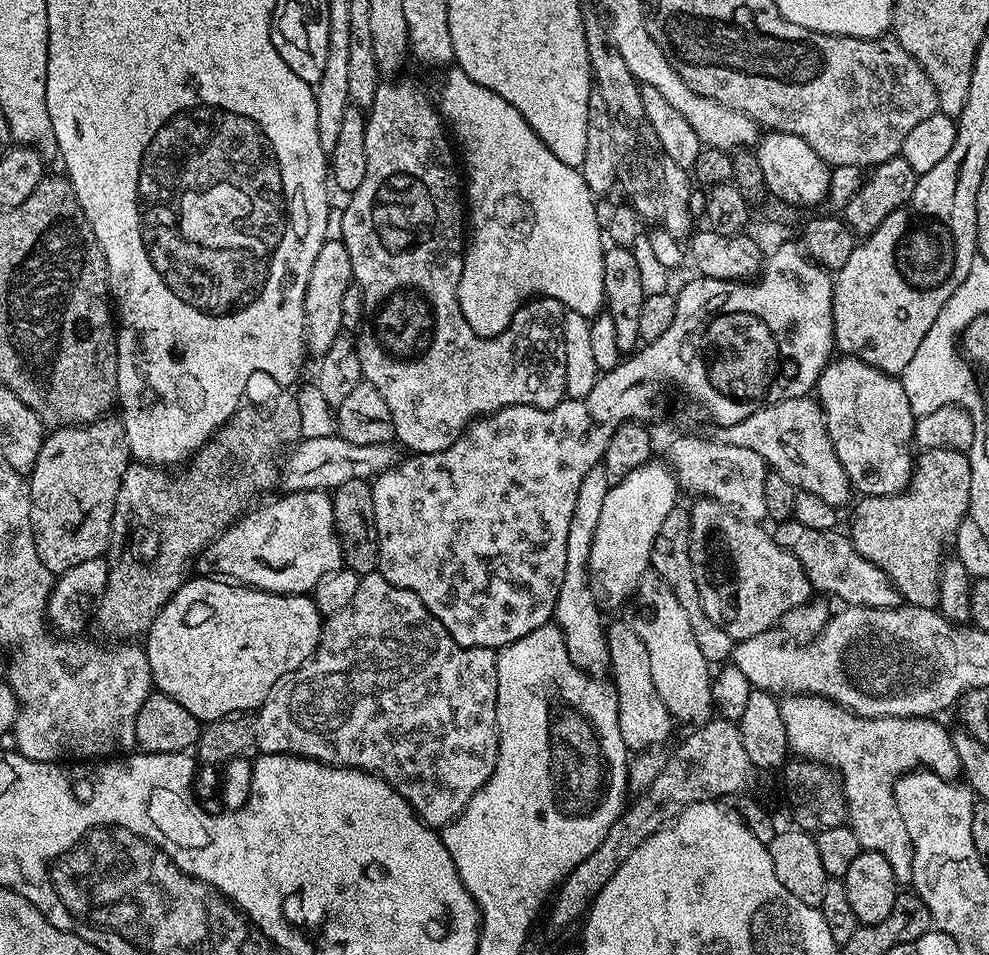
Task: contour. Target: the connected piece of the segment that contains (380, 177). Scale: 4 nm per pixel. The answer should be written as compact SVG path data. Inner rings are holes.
M388 78L385 79L378 86L378 90L374 94L374 102L372 107L367 109L366 119L364 121L364 129L366 130L366 178L362 178L362 186L358 186L358 190L354 190L348 197L348 205L344 208L344 213L340 216L340 232L338 232L339 239L343 240L346 246L346 254L350 254L350 266L352 267L352 279L355 287L362 294L364 299L364 314L358 325L358 333L355 337L356 349L358 350L358 358L362 362L362 370L364 371L364 380L367 383L373 384L378 390L378 394L382 394L382 398L386 398L386 406L390 410L392 415L392 421L394 422L394 430L396 431L395 439L401 440L402 443L408 447L409 453L415 454L418 452L437 452L438 450L446 450L446 446L450 446L454 443L459 436L464 433L465 428L474 420L480 419L481 416L491 416L492 413L502 410L503 408L509 408L510 406L518 406L519 404L529 404L535 408L553 408L558 406L566 398L566 350L564 349L564 343L562 342L562 322L564 321L565 307L560 304L554 298L549 296L538 296L523 304L520 309L514 314L514 318L510 322L510 326L506 330L502 330L502 334L497 336L477 336L475 330L468 325L466 318L462 314L460 309L460 303L458 302L458 282L462 278L462 270L464 269L464 249L466 247L466 208L462 203L462 176L456 173L456 160L458 164L458 156L454 151L453 145L450 143L449 133L446 131L446 125L440 115L439 107L415 84L412 80L396 80L400 78Z

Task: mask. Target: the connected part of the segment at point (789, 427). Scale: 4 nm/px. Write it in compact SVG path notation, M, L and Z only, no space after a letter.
M811 395L766 406L750 414L750 418L742 418L742 422L727 425L723 432L724 443L754 450L771 471L786 478L786 482L799 491L817 495L833 506L841 506L853 499L852 483L848 481L846 470L842 470L842 462L838 462L838 454L824 425L824 410Z

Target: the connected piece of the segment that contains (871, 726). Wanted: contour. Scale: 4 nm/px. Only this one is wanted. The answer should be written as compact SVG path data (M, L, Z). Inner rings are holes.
M792 694L781 703L782 722L786 722L786 738L788 739L788 747L797 757L806 760L816 760L820 764L827 766L829 769L837 768L840 771L839 779L842 781L842 796L846 801L846 820L854 830L854 834L858 838L861 849L869 852L877 852L886 858L886 862L890 862L890 866L894 870L897 881L908 882L912 879L912 843L908 837L906 826L902 822L902 814L898 814L898 806L896 799L892 793L892 788L901 776L917 770L927 770L938 774L943 780L955 781L961 775L960 771L960 755L958 750L954 750L952 745L952 732L944 729L939 724L939 719L929 718L926 716L879 716L878 718L870 718L869 716L858 716L851 710L845 710L839 704L833 704L830 700L825 700L823 696L813 696L811 694Z

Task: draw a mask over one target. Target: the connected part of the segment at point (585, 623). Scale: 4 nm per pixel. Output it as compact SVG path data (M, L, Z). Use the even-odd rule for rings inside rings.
M597 466L582 478L582 486L578 486L578 499L574 502L574 518L570 518L570 535L566 538L566 570L562 574L562 586L558 590L554 623L564 635L564 645L568 648L568 659L581 670L593 670L601 664L608 663L608 641L606 639L606 624L600 621L601 605L592 592L588 582L588 559L590 546L594 546L594 530L598 530L598 517L602 515L602 506L606 502L606 494L610 487L608 472L603 466Z

